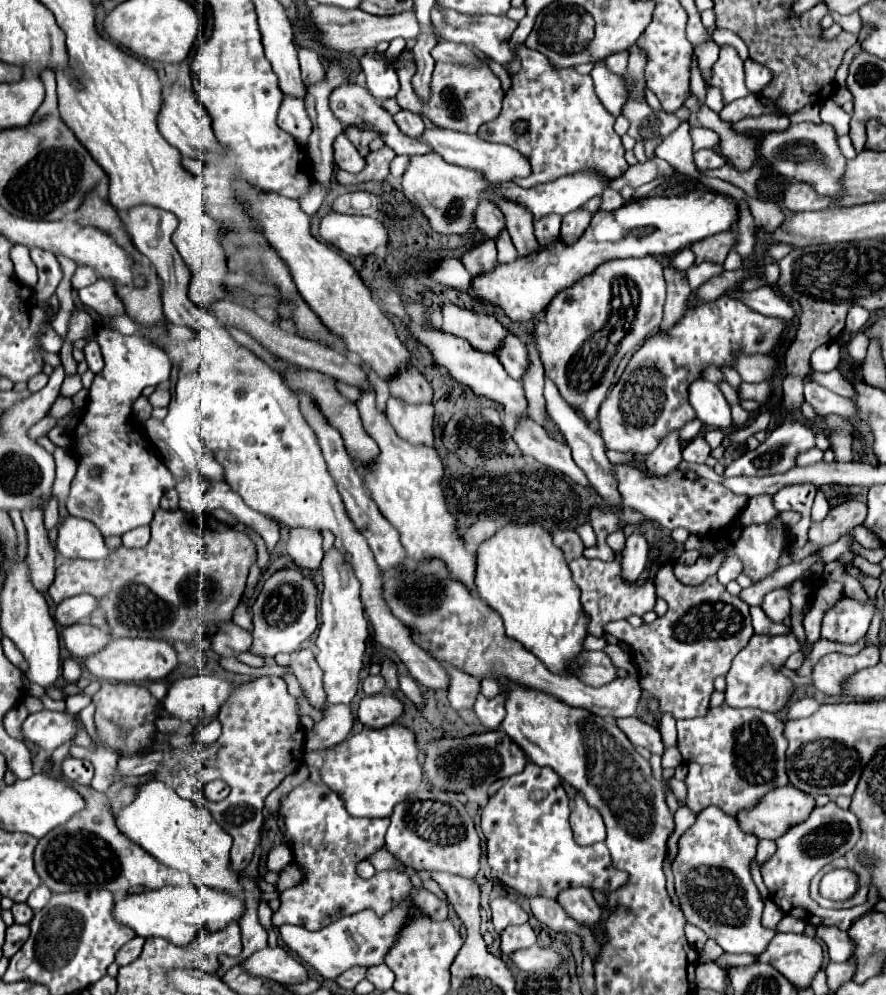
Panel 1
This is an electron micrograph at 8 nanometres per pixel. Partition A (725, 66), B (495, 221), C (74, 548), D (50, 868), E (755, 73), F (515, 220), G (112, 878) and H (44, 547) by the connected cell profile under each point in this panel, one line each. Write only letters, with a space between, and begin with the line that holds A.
A
B
C
D G
E
F
H

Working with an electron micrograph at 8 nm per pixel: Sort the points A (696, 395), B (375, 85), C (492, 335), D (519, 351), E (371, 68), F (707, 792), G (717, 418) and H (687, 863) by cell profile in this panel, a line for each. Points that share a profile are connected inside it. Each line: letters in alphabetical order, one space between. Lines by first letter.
A G
B E
C
D
F
H

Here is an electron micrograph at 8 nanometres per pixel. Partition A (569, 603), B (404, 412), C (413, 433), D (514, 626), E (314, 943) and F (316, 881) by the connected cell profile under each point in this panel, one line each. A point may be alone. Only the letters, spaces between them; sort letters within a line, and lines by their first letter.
A D
B C
E
F

